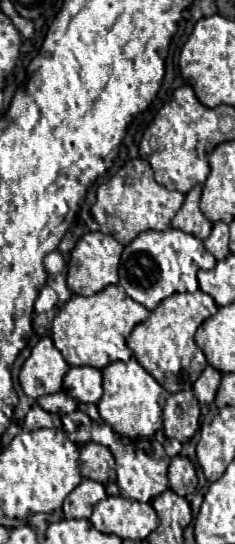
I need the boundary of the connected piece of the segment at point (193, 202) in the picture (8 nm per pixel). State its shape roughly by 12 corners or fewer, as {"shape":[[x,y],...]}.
{"shape":[[202,186],[186,194],[172,226],[200,240],[210,236],[212,222],[198,208]]}

